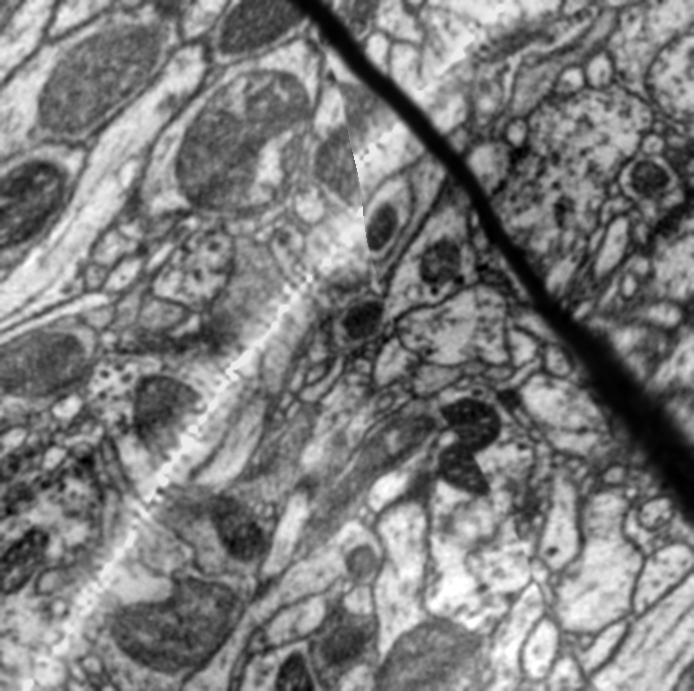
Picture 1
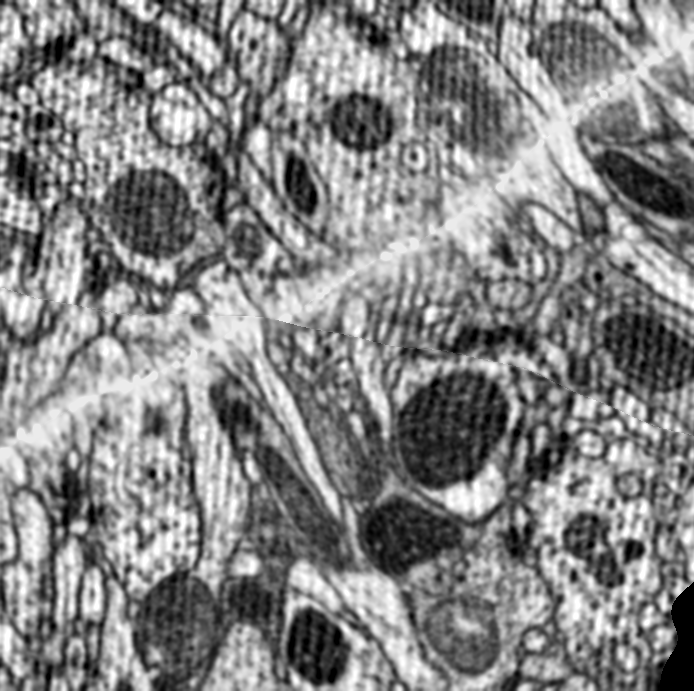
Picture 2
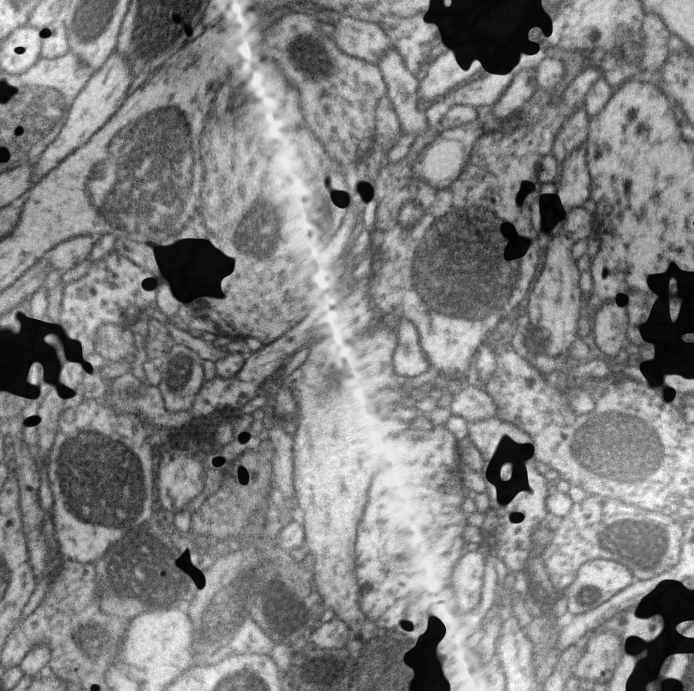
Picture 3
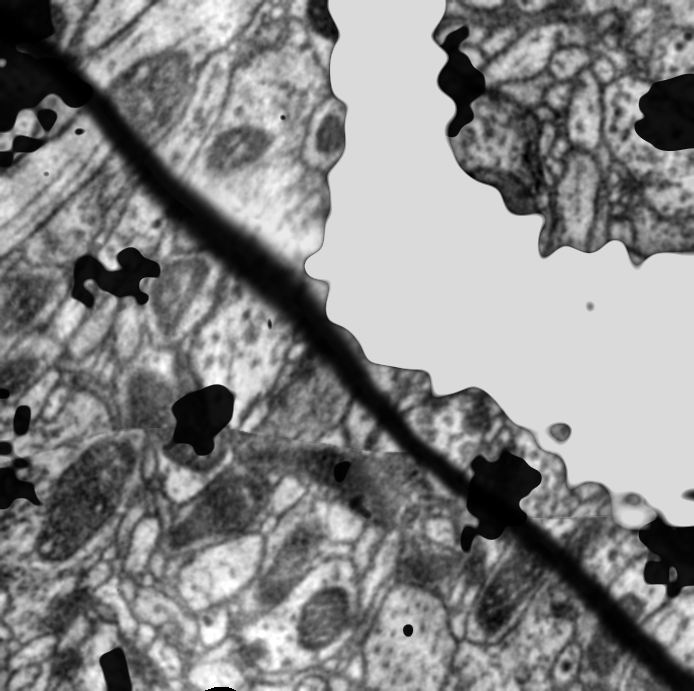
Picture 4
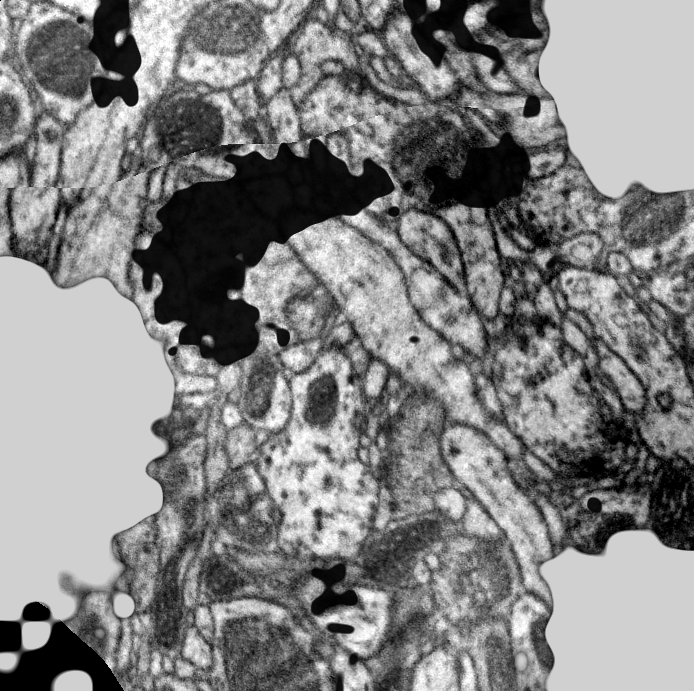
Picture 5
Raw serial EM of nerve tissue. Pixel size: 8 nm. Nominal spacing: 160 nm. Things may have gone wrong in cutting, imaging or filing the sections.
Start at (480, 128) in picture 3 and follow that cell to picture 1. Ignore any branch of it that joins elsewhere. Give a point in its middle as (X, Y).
(438, 263)

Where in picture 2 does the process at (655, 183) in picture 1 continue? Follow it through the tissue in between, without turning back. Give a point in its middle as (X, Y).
(43, 126)

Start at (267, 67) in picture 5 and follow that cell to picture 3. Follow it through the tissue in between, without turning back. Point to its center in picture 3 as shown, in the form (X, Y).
(484, 91)

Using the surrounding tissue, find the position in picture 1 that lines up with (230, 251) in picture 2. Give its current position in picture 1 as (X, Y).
(457, 274)

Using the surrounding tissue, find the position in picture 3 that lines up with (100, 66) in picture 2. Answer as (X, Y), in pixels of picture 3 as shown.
(523, 87)

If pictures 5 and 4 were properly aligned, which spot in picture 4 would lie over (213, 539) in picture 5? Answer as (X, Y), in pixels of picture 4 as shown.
(119, 314)

